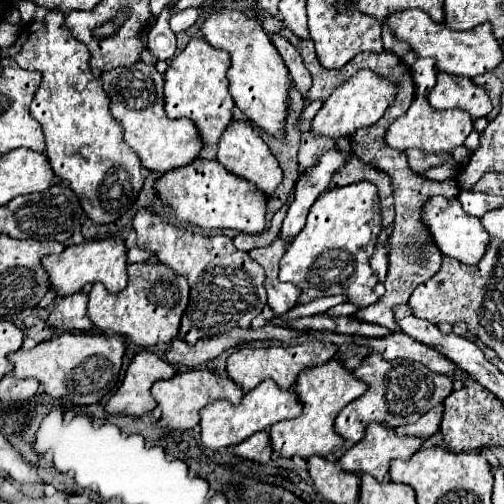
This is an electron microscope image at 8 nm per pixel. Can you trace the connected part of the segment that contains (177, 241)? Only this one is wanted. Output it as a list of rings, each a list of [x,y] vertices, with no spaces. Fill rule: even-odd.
[[[148,208],[138,210],[132,218],[132,224],[138,234],[138,246],[154,250],[158,262],[170,266],[174,274],[188,278],[190,302],[180,324],[180,336],[188,344],[196,344],[200,338],[226,332],[234,326],[248,328],[250,320],[264,310],[264,270],[248,256],[248,252],[236,250],[232,238],[224,234],[192,234],[170,224],[160,214]]]

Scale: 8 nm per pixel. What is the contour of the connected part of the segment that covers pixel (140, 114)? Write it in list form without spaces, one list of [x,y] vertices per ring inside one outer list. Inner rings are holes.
[[[136,62],[128,68],[114,68],[100,74],[102,86],[112,100],[112,116],[124,126],[126,144],[140,156],[142,166],[152,172],[168,172],[190,164],[202,150],[202,138],[190,118],[172,120],[164,112],[164,76],[154,66]]]

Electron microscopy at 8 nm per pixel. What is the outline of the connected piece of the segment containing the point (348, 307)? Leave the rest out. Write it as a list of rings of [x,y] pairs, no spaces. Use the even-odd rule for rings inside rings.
[[[343,303],[331,308],[326,313],[330,316],[351,316],[357,313],[359,309],[351,303]]]

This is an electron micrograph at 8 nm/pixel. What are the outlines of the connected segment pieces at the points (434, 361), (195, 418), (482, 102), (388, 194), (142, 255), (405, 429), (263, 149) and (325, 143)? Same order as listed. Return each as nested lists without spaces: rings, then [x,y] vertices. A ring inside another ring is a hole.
[[[394,332],[386,338],[358,338],[356,336],[356,342],[372,348],[374,352],[380,352],[386,360],[408,358],[408,360],[422,362],[424,366],[428,366],[430,370],[434,370],[438,374],[448,374],[450,378],[454,378],[454,374],[456,374],[454,362],[440,356],[434,348],[430,348],[402,332]]]
[[[194,368],[194,370],[180,372],[180,374],[176,374],[170,380],[158,380],[152,386],[152,396],[158,402],[158,406],[162,408],[162,418],[160,418],[162,426],[168,426],[172,430],[190,430],[194,426],[198,426],[198,422],[200,422],[200,410],[206,404],[210,404],[214,400],[220,400],[220,398],[226,398],[232,404],[238,404],[244,398],[244,392],[228,376],[220,376],[220,374],[210,372],[210,370],[198,370],[198,368]]]
[[[446,72],[438,74],[438,82],[430,92],[428,100],[436,110],[462,108],[470,112],[474,120],[486,116],[492,110],[492,102],[480,86],[476,86],[466,76],[452,76]]]
[[[352,156],[350,162],[334,176],[330,188],[346,186],[346,184],[352,184],[358,180],[368,180],[378,186],[378,196],[380,196],[380,204],[382,204],[382,226],[390,226],[394,220],[394,200],[392,200],[394,188],[392,188],[390,176],[386,172],[376,170],[374,166]]]
[[[138,246],[128,250],[128,264],[132,264],[132,262],[148,262],[152,258],[154,258],[154,254],[150,254],[150,250],[142,250]]]
[[[434,406],[432,410],[428,410],[418,422],[414,424],[406,424],[396,428],[396,434],[410,434],[410,436],[420,436],[420,438],[430,438],[432,434],[436,434],[440,430],[440,420],[444,414],[444,406]]]
[[[234,120],[230,122],[228,130],[222,132],[222,138],[218,142],[218,162],[226,166],[226,170],[230,170],[232,174],[256,184],[266,196],[272,196],[282,182],[282,170],[278,166],[278,160],[274,158],[266,142],[256,134],[252,124],[246,120]]]
[[[304,128],[302,130],[302,136],[300,136],[300,150],[298,150],[298,162],[300,162],[300,172],[302,170],[308,170],[312,168],[320,154],[324,154],[326,150],[330,150],[334,146],[334,140],[332,138],[322,138],[318,134],[312,132],[312,128]]]

